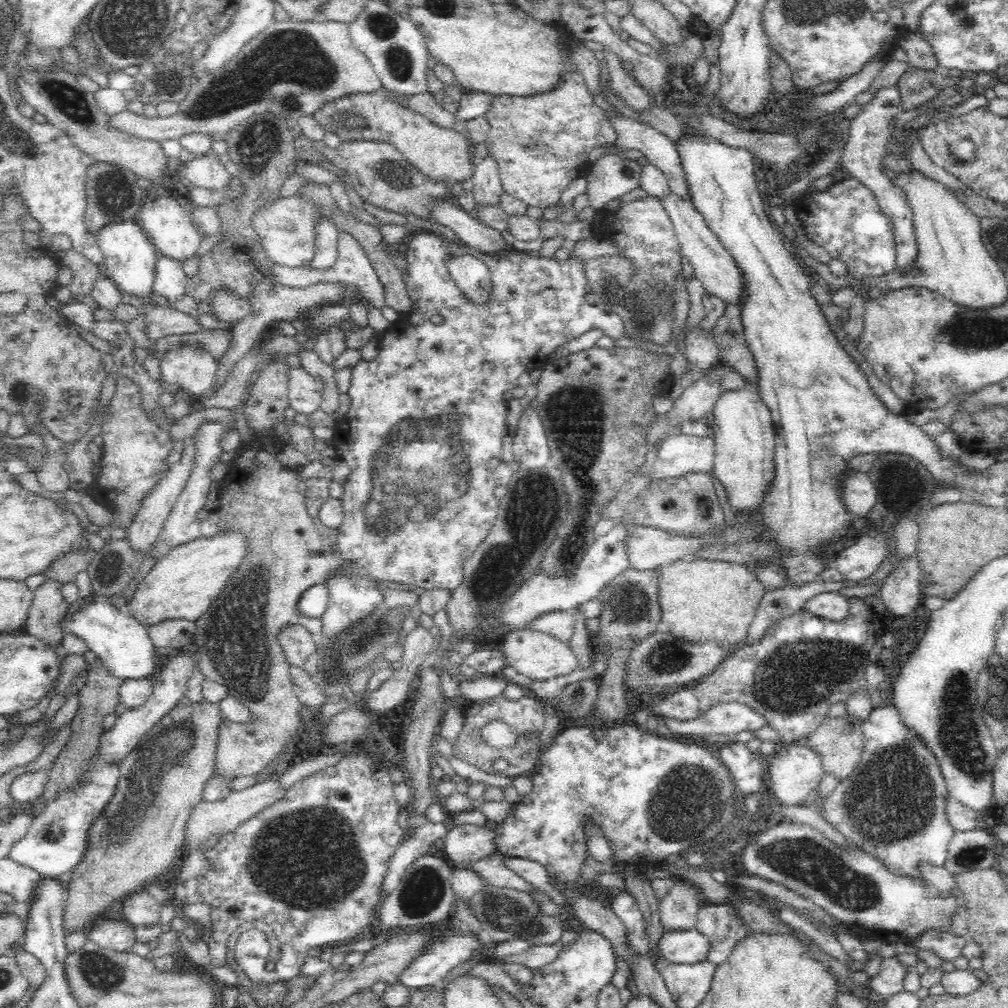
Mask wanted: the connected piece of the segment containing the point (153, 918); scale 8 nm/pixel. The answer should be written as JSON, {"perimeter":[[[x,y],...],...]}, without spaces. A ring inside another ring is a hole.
{"perimeter":[[[144,888],[128,894],[121,902],[120,912],[134,928],[150,927],[160,920],[160,904]]]}

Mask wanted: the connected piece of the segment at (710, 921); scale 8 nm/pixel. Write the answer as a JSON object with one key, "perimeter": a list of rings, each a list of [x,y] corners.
{"perimeter":[[[710,904],[698,909],[695,929],[709,942],[708,960],[716,967],[724,964],[737,944],[750,934],[739,919],[737,910],[726,904]]]}

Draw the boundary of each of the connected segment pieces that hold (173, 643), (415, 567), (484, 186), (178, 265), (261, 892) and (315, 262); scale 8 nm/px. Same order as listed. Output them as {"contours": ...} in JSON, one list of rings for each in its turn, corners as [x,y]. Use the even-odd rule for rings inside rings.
{"contours":[[[[164,620],[147,629],[158,648],[182,649],[192,645],[196,625],[188,620]]],[[[420,230],[412,232],[408,237],[405,253],[408,259],[408,272],[402,274],[402,277],[404,277],[408,295],[414,303],[414,312],[411,312],[408,318],[410,324],[396,324],[394,330],[388,326],[379,334],[380,347],[377,355],[372,360],[362,359],[351,368],[352,381],[348,391],[351,397],[351,408],[334,426],[334,438],[330,442],[337,451],[337,458],[346,462],[351,470],[348,480],[343,484],[343,494],[340,498],[344,520],[337,529],[337,547],[342,560],[341,576],[354,580],[354,583],[363,579],[375,583],[400,583],[418,586],[418,588],[444,588],[452,591],[462,584],[464,561],[478,548],[479,544],[482,544],[497,518],[499,501],[494,495],[497,484],[493,477],[493,470],[503,462],[501,454],[504,436],[512,434],[506,426],[508,404],[504,398],[504,392],[511,392],[516,388],[520,374],[542,368],[558,346],[570,340],[576,340],[590,330],[601,330],[603,336],[617,340],[623,337],[623,328],[622,321],[613,311],[610,311],[610,306],[606,306],[589,291],[588,279],[579,260],[567,259],[564,262],[556,258],[546,260],[531,257],[526,251],[516,250],[506,258],[486,257],[484,263],[489,267],[491,280],[489,295],[485,301],[474,301],[458,287],[453,276],[450,275],[448,265],[454,257],[476,254],[474,249],[466,246],[460,248],[456,243],[437,234]]],[[[489,155],[476,161],[472,176],[473,199],[475,206],[488,208],[500,206],[500,198],[504,194],[502,182],[497,169],[497,164]]],[[[158,255],[155,260],[155,279],[152,290],[164,296],[170,304],[185,295],[187,275],[182,270],[182,263],[166,255]]],[[[352,752],[352,756],[342,756],[340,762],[329,766],[321,771],[312,773],[311,775],[297,781],[286,792],[286,796],[276,801],[272,806],[266,806],[262,812],[256,814],[256,816],[250,817],[246,822],[237,826],[234,830],[224,833],[221,836],[217,844],[213,849],[206,850],[204,853],[204,860],[208,861],[208,868],[202,876],[194,876],[194,878],[188,878],[184,882],[180,882],[176,886],[176,892],[174,895],[175,902],[180,904],[196,904],[196,902],[206,902],[212,906],[211,914],[211,927],[212,934],[210,934],[210,940],[208,940],[208,950],[211,958],[210,966],[224,966],[227,959],[227,941],[230,936],[240,927],[243,923],[252,921],[257,924],[267,924],[273,931],[278,934],[281,946],[278,952],[278,956],[274,960],[274,972],[272,972],[272,978],[268,982],[274,982],[275,980],[288,981],[296,976],[302,975],[302,966],[304,962],[308,960],[308,950],[310,948],[318,948],[324,946],[324,944],[337,944],[338,942],[350,940],[355,942],[362,940],[371,933],[372,921],[374,920],[374,912],[376,912],[376,906],[380,906],[383,900],[388,896],[383,890],[383,883],[389,872],[390,862],[394,857],[395,851],[398,849],[398,845],[406,837],[407,832],[398,825],[398,816],[402,807],[396,801],[394,797],[394,783],[390,778],[390,769],[384,768],[380,762],[372,760],[371,756],[364,754],[363,752]],[[296,909],[304,910],[308,920],[304,920],[301,923],[290,922],[289,911]]],[[[322,218],[317,227],[316,252],[310,261],[309,268],[315,271],[325,271],[336,264],[338,258],[338,231],[334,223]]]]}

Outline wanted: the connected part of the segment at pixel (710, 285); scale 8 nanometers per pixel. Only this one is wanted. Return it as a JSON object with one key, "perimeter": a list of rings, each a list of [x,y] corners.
{"perimeter":[[[670,194],[660,200],[672,219],[681,254],[689,260],[694,268],[694,276],[702,282],[705,292],[720,298],[725,304],[740,307],[740,304],[746,300],[746,277],[742,269],[738,267],[738,263],[734,262],[734,257],[706,224],[700,211],[695,209],[692,201],[684,202],[675,194]]]}

